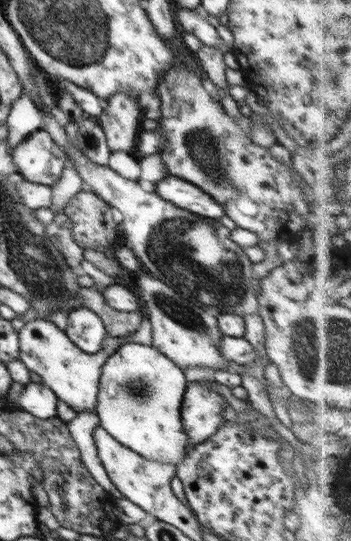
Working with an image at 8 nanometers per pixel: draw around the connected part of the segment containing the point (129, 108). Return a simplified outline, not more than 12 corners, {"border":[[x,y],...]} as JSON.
{"border":[[115,92],[97,116],[112,153],[133,155],[144,109]]}

